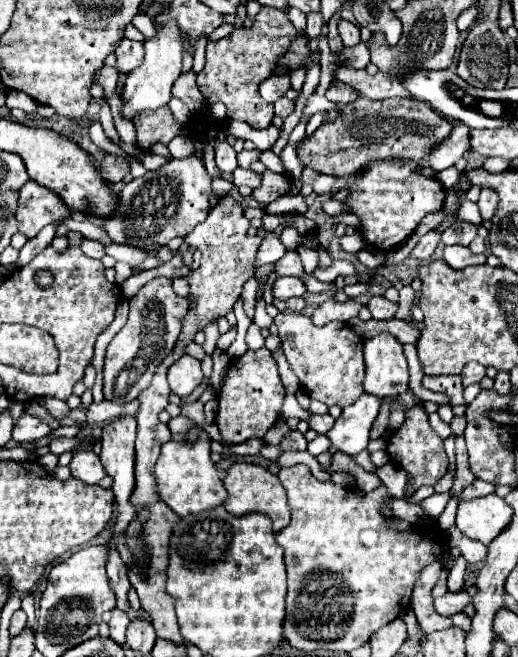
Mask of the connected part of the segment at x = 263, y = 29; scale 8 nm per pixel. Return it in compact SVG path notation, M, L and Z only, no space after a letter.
M264 6L250 28L234 28L228 38L210 42L206 46L206 66L198 74L198 88L208 104L226 104L228 120L244 120L252 128L262 130L262 118L272 118L274 106L264 102L258 86L268 76L272 76L274 66L280 56L286 54L292 40L296 38L296 28L282 10Z

